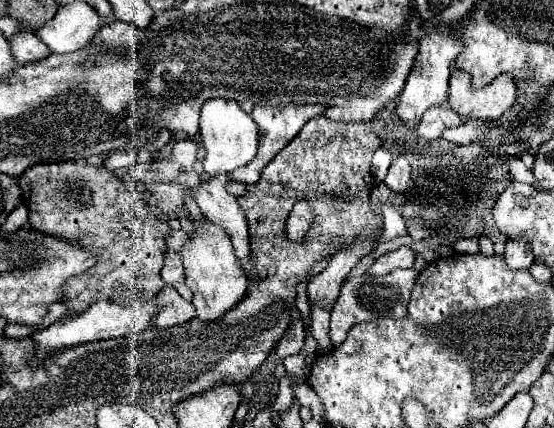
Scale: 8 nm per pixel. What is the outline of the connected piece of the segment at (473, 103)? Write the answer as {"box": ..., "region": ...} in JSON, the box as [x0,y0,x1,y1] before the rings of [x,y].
{"box":[449,70,517,120],"region":[[[455,70],[449,80],[449,104],[463,118],[495,120],[517,100],[517,88],[511,76],[499,74],[489,86],[481,90],[471,88],[471,80],[461,70]]]}

